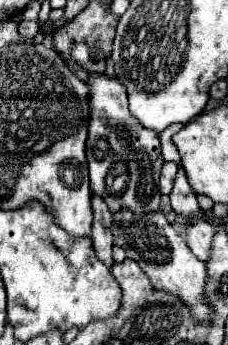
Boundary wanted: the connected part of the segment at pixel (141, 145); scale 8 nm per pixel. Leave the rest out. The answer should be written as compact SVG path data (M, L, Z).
M93 73L87 81L91 89L91 121L87 137L87 163L91 191L99 195L111 211L125 209L133 215L151 215L159 211L159 171L163 165L157 133L143 129L129 113L127 93L117 79Z

